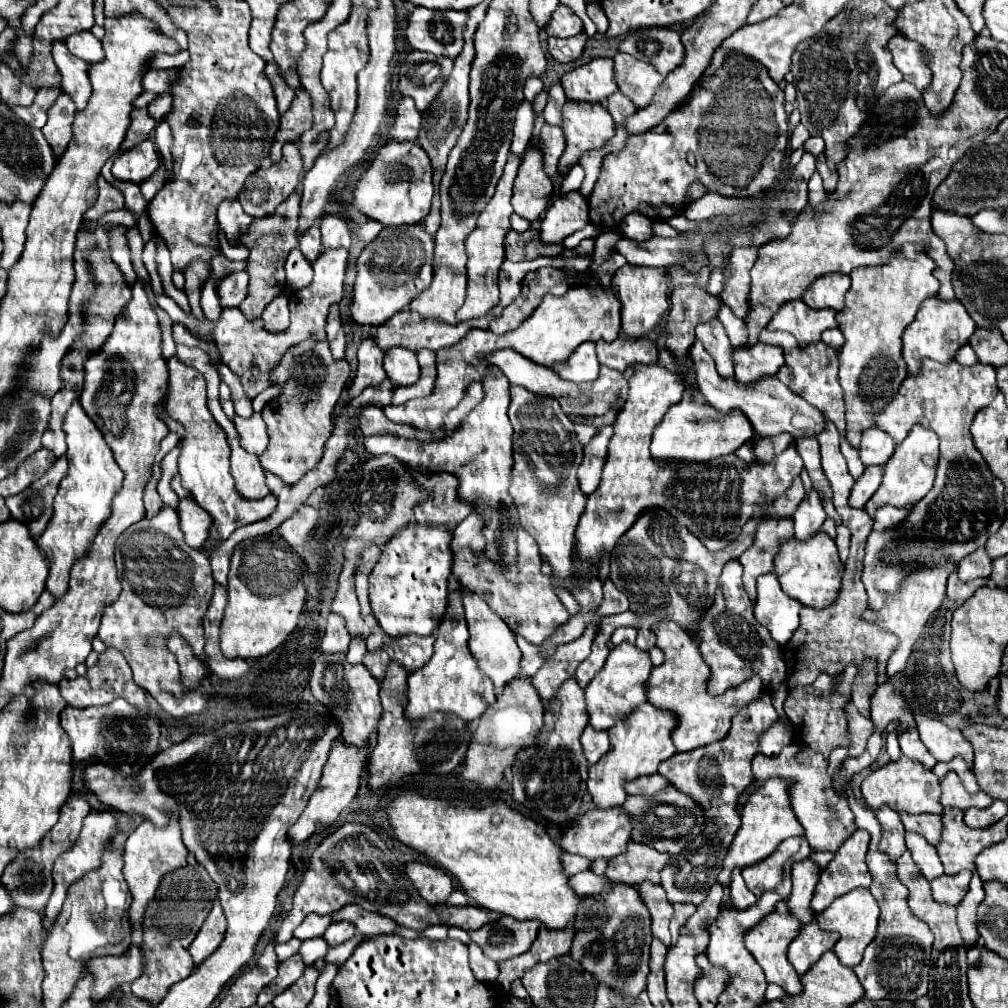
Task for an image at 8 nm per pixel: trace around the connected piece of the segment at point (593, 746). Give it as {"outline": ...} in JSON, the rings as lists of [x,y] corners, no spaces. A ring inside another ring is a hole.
{"outline":[[[590,724],[584,728],[580,742],[584,746],[584,756],[590,764],[596,764],[602,758],[602,754],[610,748],[608,746],[608,732],[594,730]]]}

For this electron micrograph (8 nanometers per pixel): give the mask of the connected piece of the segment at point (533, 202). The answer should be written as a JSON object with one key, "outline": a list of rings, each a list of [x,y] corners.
{"outline":[[[528,144],[512,189],[514,212],[526,220],[536,220],[550,204],[552,182],[544,174],[544,152]]]}

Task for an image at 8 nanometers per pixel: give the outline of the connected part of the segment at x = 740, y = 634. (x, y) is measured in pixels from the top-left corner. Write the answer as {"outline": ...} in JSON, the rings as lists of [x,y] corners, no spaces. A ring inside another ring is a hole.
{"outline":[[[738,560],[726,562],[720,578],[718,578],[718,592],[714,596],[714,604],[700,616],[698,620],[698,636],[694,636],[702,658],[710,666],[710,680],[708,680],[708,694],[724,694],[728,688],[734,688],[748,680],[750,676],[760,676],[768,690],[778,690],[778,686],[786,680],[786,664],[782,662],[782,646],[770,638],[770,632],[760,626],[760,622],[752,614],[752,600],[748,598],[744,584],[742,584],[743,567]]]}

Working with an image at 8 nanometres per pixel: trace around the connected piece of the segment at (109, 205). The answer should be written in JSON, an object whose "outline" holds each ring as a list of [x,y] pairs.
{"outline":[[[104,176],[98,178],[98,190],[100,190],[98,200],[84,214],[84,222],[100,220],[106,212],[110,212],[110,210],[122,210],[124,208],[124,196],[122,196],[122,192],[112,182],[108,182]]]}

